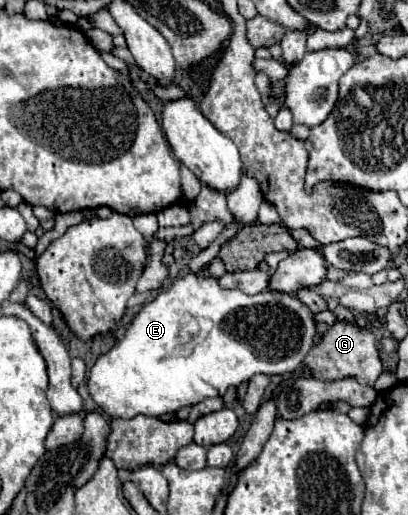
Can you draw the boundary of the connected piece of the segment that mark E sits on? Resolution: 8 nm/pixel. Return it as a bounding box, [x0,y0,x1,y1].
[90,273,316,419]

